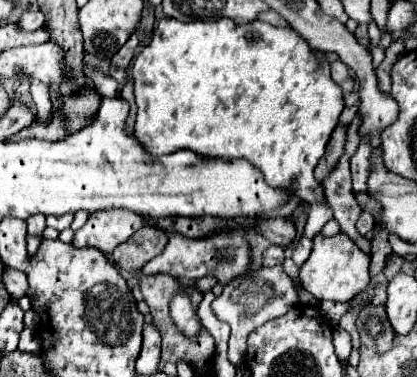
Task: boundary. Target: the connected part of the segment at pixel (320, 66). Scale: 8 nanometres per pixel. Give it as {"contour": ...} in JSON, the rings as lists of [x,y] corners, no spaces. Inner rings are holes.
{"contour":[[[163,17],[157,27],[155,27],[155,35],[151,41],[151,47],[145,47],[135,63],[133,63],[133,81],[135,81],[135,103],[137,103],[137,121],[135,121],[135,137],[139,139],[141,145],[145,145],[145,151],[157,159],[161,155],[169,155],[175,153],[179,149],[189,149],[201,157],[223,157],[223,159],[247,159],[255,169],[259,169],[265,177],[265,181],[269,183],[269,187],[275,189],[287,189],[293,195],[297,195],[299,199],[307,201],[307,203],[315,203],[319,197],[319,181],[313,177],[313,167],[317,165],[317,161],[323,157],[325,153],[325,145],[331,137],[331,131],[337,127],[339,123],[339,115],[345,107],[343,103],[343,91],[337,83],[333,83],[331,75],[329,75],[329,63],[325,59],[325,55],[313,51],[307,41],[297,35],[293,29],[289,27],[273,27],[265,21],[253,21],[247,25],[235,25],[231,19],[217,19],[211,23],[205,21],[177,21],[177,19],[169,19]]]}

